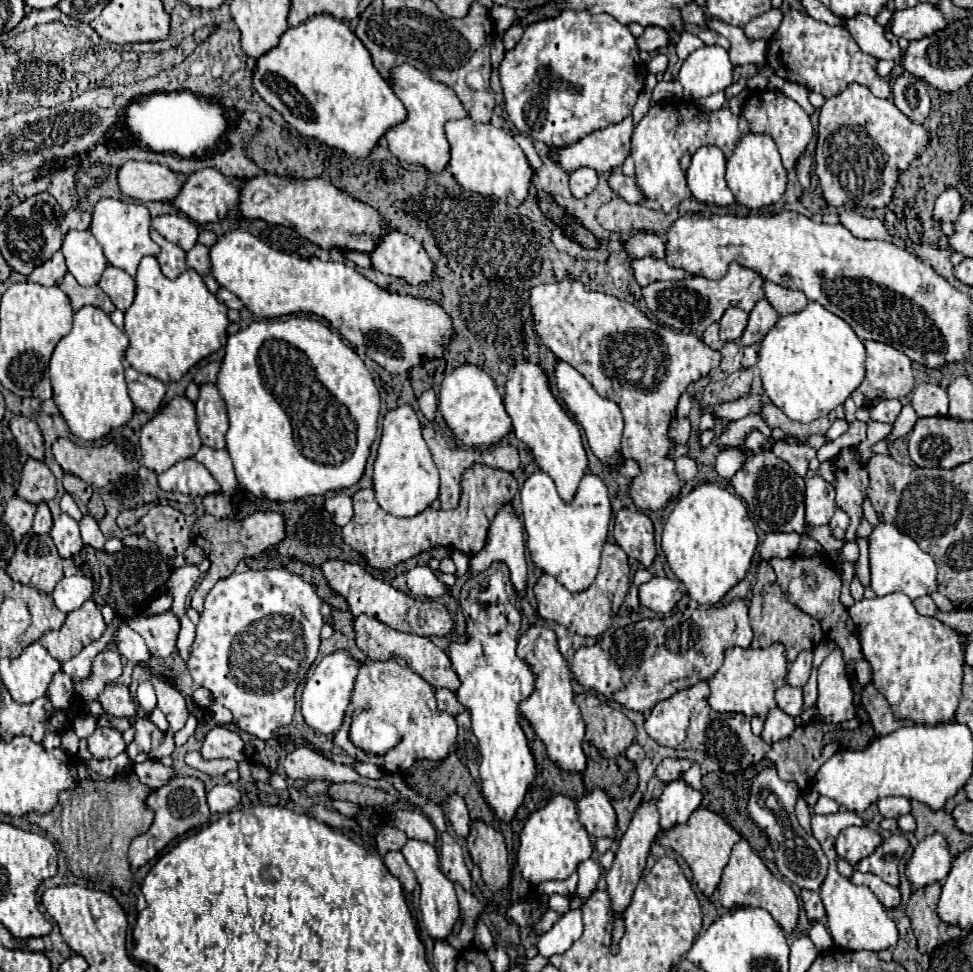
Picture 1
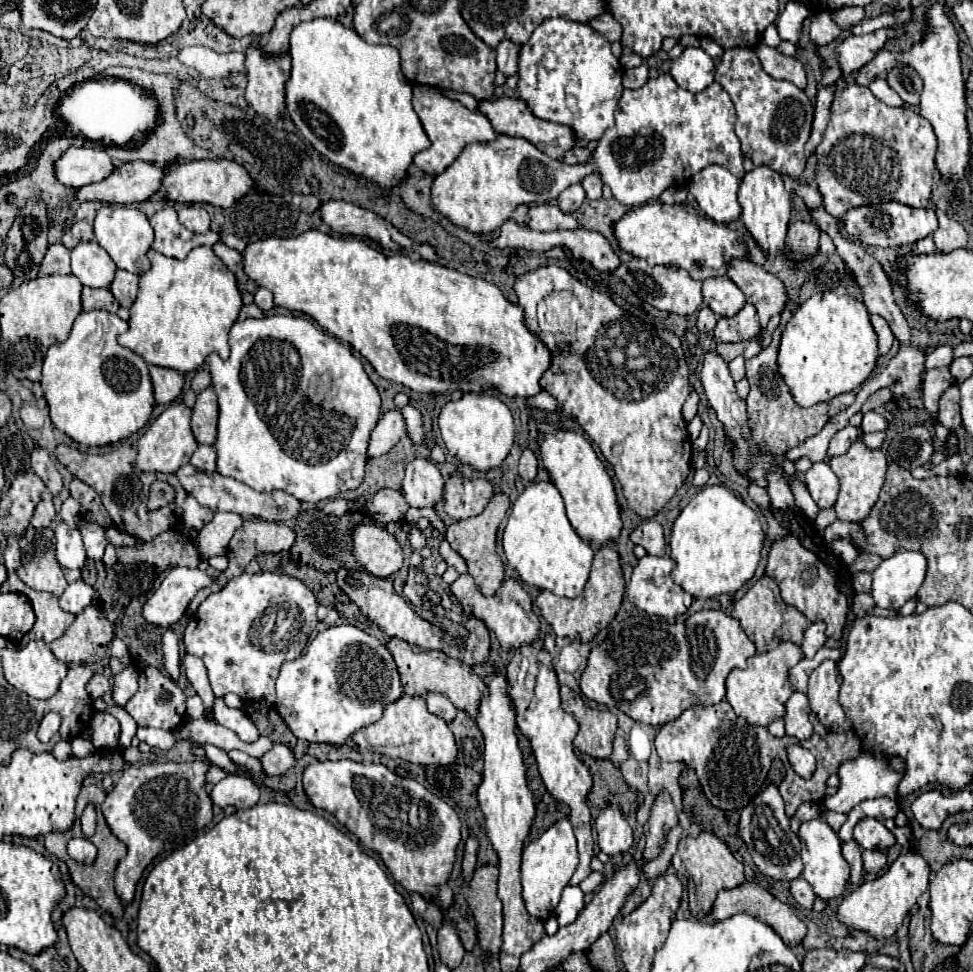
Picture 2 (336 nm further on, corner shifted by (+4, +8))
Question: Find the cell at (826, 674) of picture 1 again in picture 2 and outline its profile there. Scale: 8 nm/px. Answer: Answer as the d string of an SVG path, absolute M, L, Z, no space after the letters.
M824 661L820 667L812 671L806 695L818 721L828 731L840 731L848 725L846 715L838 703L838 689L838 669L834 661Z

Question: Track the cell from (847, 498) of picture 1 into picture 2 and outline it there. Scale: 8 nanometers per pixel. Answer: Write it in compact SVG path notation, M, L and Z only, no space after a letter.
M858 439L852 443L852 447L848 449L848 453L840 455L840 457L832 457L830 461L838 481L840 481L840 491L838 491L838 499L834 503L834 511L838 515L840 521L848 521L848 523L860 523L862 519L868 517L870 509L874 507L878 493L882 489L884 483L884 475L886 475L886 455L882 451L870 451L866 449L866 445Z

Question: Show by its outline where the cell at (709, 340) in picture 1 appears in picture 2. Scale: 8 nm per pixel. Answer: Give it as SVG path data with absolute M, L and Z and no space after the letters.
M706 305L700 307L698 321L696 321L696 327L700 333L710 333L716 327L716 321L718 321L718 315L710 307L706 307Z

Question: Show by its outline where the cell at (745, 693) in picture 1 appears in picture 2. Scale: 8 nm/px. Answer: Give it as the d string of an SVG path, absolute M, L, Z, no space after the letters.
M780 643L768 653L756 653L748 659L748 669L732 669L726 679L726 701L732 705L736 715L744 717L748 723L770 725L774 719L784 717L784 703L792 695L792 685L788 681L788 671L802 659L802 649L794 643Z

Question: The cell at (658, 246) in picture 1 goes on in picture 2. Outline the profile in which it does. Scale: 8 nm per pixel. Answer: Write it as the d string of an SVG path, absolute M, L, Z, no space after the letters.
M532 205L528 209L528 227L534 231L558 231L576 229L578 221L574 215L562 213L556 205Z

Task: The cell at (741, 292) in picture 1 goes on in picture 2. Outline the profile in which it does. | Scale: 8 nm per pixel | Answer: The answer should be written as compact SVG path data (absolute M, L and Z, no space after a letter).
M632 259L624 265L620 265L614 273L614 277L622 279L642 301L654 305L656 309L668 311L668 313L678 313L678 315L690 315L696 313L702 305L702 283L694 281L684 269L670 269L662 265L648 265L644 259Z

